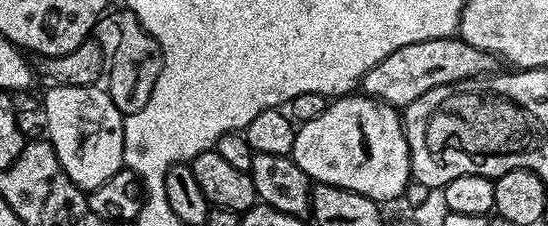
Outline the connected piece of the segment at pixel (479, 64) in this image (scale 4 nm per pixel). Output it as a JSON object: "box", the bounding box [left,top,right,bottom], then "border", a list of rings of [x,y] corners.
{"box":[359,36,499,107],"border":[[[456,36],[427,39],[423,43],[407,43],[407,47],[391,51],[387,59],[375,63],[375,67],[371,67],[371,71],[361,77],[359,89],[364,96],[373,97],[376,101],[383,101],[394,107],[404,107],[415,103],[419,95],[427,95],[427,91],[435,87],[487,77],[496,74],[498,69],[499,59],[495,54],[479,51]]]}

